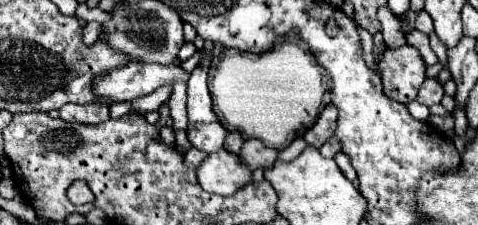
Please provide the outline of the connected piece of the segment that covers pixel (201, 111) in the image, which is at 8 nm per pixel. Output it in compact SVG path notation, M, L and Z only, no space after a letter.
M204 52L200 54L202 54L202 62L192 72L192 80L188 80L188 124L218 122L208 90L208 68L212 56L206 56Z

